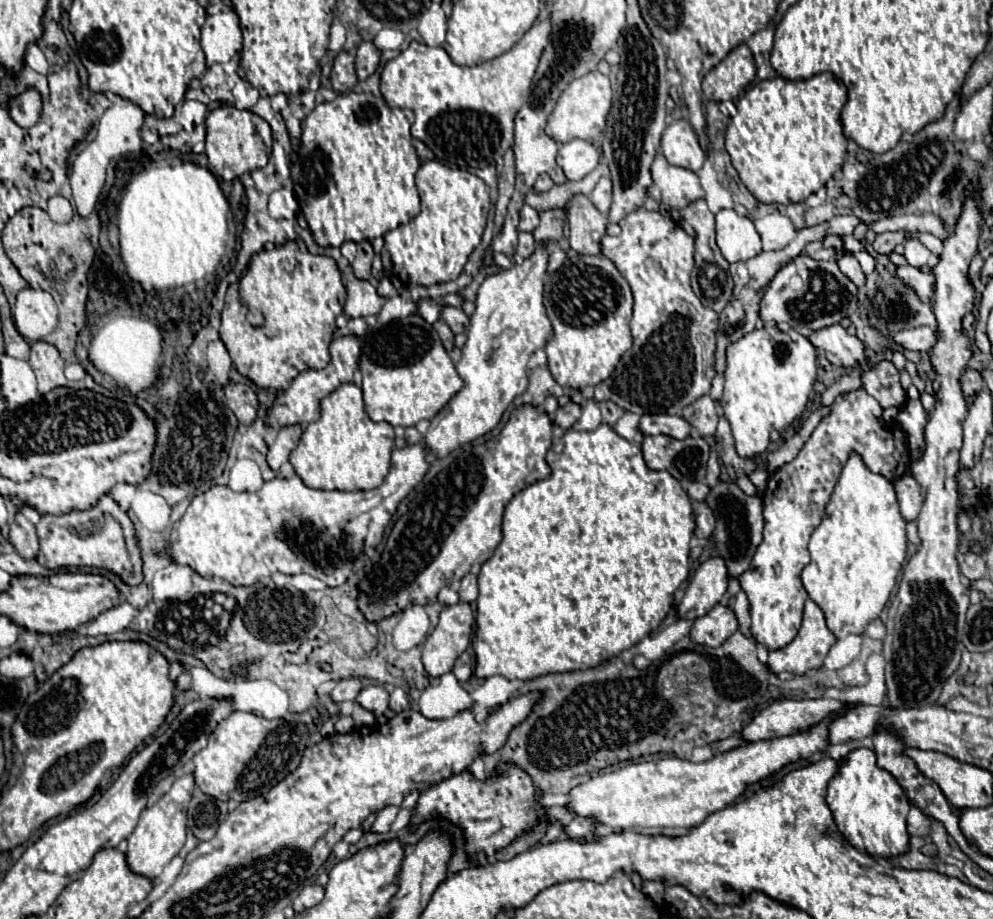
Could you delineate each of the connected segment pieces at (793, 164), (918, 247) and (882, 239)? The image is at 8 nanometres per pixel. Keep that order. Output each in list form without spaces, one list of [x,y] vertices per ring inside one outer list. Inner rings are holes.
[[[830,72],[816,74],[810,80],[760,80],[736,102],[738,114],[726,128],[726,150],[732,158],[742,184],[752,192],[758,202],[764,204],[792,204],[804,202],[810,194],[818,192],[832,176],[842,168],[848,140],[842,134],[840,110],[848,98],[846,86]]]
[[[908,238],[908,240],[904,242],[904,258],[906,258],[912,266],[922,266],[922,264],[926,262],[928,254],[930,254],[930,252],[928,252],[918,240]]]
[[[898,230],[898,232],[882,232],[876,236],[874,240],[874,250],[878,254],[890,254],[898,244],[902,244],[906,240],[906,232]]]

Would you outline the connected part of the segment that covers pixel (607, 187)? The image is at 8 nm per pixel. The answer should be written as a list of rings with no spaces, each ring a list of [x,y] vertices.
[[[602,176],[596,184],[596,188],[592,190],[590,194],[590,200],[592,204],[602,212],[602,214],[608,214],[610,210],[610,200],[612,200],[612,182],[608,176]]]

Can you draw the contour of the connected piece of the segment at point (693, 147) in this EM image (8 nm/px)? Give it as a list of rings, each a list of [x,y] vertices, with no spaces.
[[[684,118],[674,120],[670,126],[666,126],[666,130],[662,134],[660,150],[670,164],[688,168],[692,172],[700,170],[706,160],[706,154],[704,154],[702,146],[698,144],[698,138],[696,138],[690,122]]]

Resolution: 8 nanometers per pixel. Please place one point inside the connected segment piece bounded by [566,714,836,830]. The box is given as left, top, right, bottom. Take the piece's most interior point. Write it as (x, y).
(669, 792)

